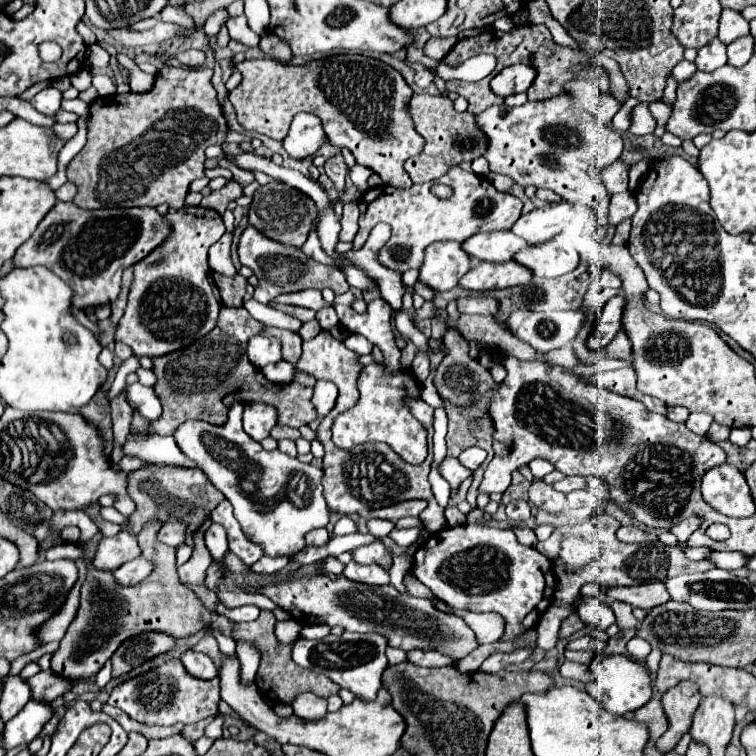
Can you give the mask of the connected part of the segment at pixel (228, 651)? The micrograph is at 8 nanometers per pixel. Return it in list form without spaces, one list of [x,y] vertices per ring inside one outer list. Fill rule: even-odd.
[[[212,631],[212,635],[216,637],[216,641],[218,641],[218,645],[220,645],[220,651],[222,651],[224,655],[228,655],[228,657],[236,657],[236,643],[234,643],[232,639],[220,635],[220,631]]]

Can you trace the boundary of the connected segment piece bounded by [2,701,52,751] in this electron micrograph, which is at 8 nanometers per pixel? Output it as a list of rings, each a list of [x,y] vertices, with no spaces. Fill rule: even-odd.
[[[30,701],[16,717],[6,721],[2,731],[2,749],[10,751],[18,745],[28,745],[40,731],[42,725],[52,717],[48,703]]]

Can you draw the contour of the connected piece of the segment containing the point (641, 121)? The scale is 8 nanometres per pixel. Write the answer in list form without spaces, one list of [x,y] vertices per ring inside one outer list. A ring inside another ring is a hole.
[[[638,103],[630,111],[630,121],[632,123],[630,123],[628,133],[632,133],[632,135],[648,135],[648,133],[654,133],[654,129],[656,129],[656,119],[648,111],[646,103]]]

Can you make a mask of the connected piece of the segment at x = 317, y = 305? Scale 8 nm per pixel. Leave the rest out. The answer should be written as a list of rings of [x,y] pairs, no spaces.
[[[306,289],[306,291],[296,291],[296,293],[288,293],[288,295],[280,295],[276,299],[276,303],[288,303],[288,305],[298,305],[298,307],[306,307],[312,311],[320,311],[324,307],[332,307],[324,301],[322,293],[318,289]]]

